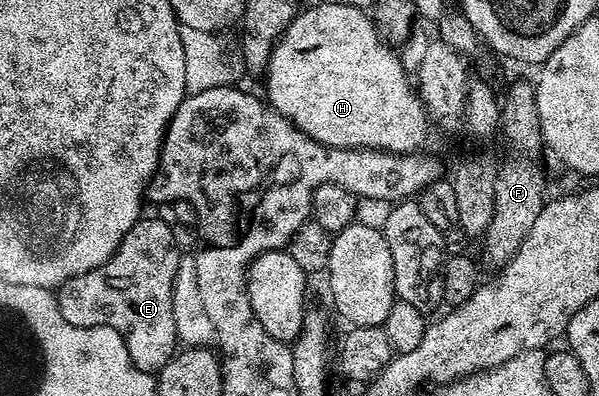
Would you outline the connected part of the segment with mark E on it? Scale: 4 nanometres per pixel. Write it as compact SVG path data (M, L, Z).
M155 215L142 216L135 227L123 235L123 243L119 243L115 255L111 255L107 263L95 267L95 271L75 275L75 279L67 279L55 293L57 306L67 323L88 329L92 325L106 325L119 331L125 341L127 355L131 355L131 363L151 374L160 371L179 349L172 310L172 288L175 287L176 269L183 253L177 250L177 237L173 229L170 222L160 221Z

